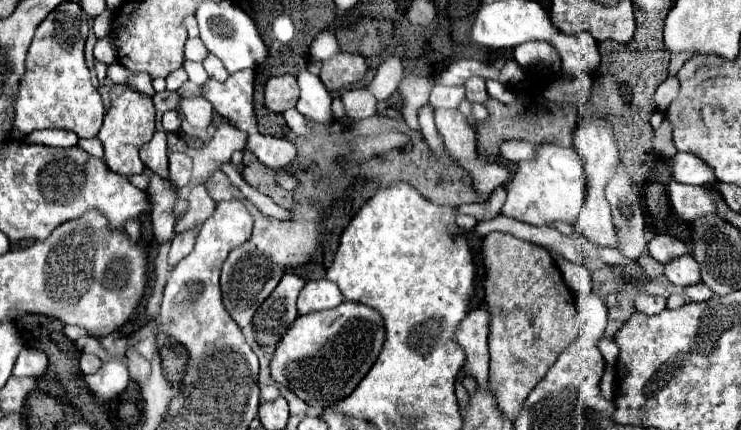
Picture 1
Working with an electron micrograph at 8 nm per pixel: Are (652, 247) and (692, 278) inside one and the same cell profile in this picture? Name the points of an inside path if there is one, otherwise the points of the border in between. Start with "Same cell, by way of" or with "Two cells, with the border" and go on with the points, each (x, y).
Two cells, with the border (665, 265), (667, 264), (667, 262), (670, 262), (671, 260), (674, 260), (675, 258), (682, 256), (683, 254), (690, 253)

